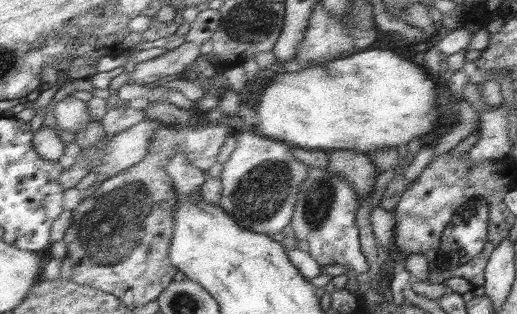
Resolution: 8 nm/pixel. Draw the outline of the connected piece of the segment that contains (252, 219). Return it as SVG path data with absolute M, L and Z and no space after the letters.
M240 129L235 135L237 148L223 163L219 205L234 217L243 228L273 237L291 222L297 206L298 192L310 174L310 166L299 162L291 148L283 142L269 140L253 130Z

